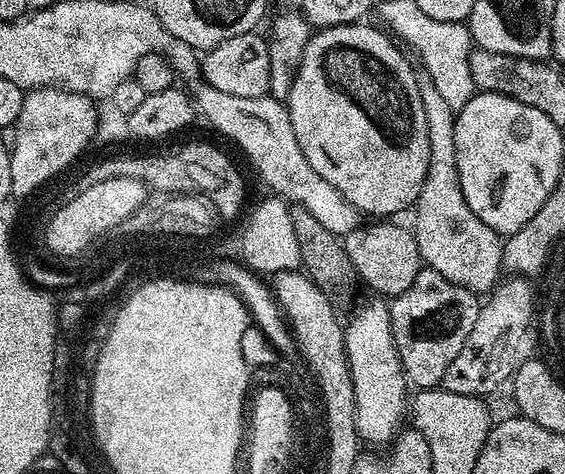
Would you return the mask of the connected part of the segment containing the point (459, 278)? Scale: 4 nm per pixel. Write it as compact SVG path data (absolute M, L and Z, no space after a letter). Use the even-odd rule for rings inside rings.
M425 71L418 73L418 86L420 87L420 101L424 106L424 121L428 127L428 175L424 175L420 195L412 206L412 214L414 213L412 232L423 262L429 268L440 271L440 275L444 275L452 283L463 285L473 293L486 295L493 290L495 285L499 284L498 273L503 272L503 238L495 229L488 227L488 223L484 223L484 219L480 219L476 211L468 207L468 199L464 199L464 191L460 187L460 171L456 167L455 111L448 107L447 102L436 91L435 84Z

